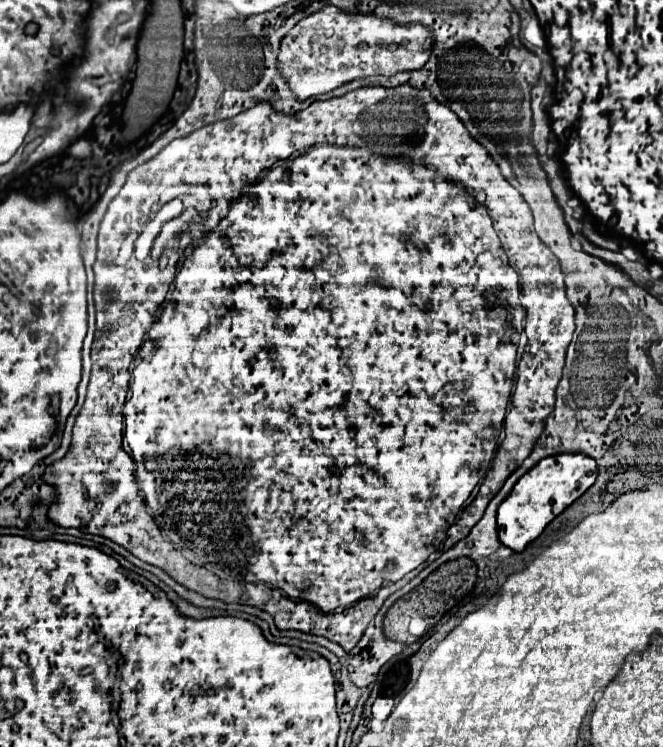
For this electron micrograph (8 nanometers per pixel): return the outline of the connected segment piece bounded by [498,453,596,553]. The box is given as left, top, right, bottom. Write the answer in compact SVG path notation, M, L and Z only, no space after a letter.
M562 453L546 457L536 463L510 491L510 495L498 507L498 539L502 545L520 553L534 541L544 527L560 515L568 505L572 505L592 483L596 481L596 461L582 453Z

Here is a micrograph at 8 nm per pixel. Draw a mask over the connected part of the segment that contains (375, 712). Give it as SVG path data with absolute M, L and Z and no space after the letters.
M378 697L372 705L372 717L378 721L386 721L394 709L394 701L390 697Z

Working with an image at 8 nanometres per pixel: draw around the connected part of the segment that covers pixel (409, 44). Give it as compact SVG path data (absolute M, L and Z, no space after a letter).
M326 5L318 13L302 19L284 39L278 51L278 69L288 81L290 89L298 95L298 99L308 99L320 93L328 93L348 81L362 79L368 75L396 75L398 71L416 71L426 65L430 59L430 51L434 47L434 31L424 27L422 23L394 23L390 19L378 19L372 13L346 13L344 9Z

